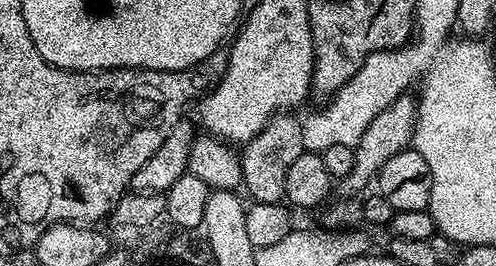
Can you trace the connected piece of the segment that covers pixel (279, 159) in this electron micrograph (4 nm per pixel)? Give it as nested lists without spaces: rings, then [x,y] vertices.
[[[282,111],[269,118],[269,122],[244,144],[241,153],[241,180],[243,189],[253,196],[256,203],[281,203],[285,201],[287,171],[301,153],[306,152],[303,145],[301,121],[288,112]]]

